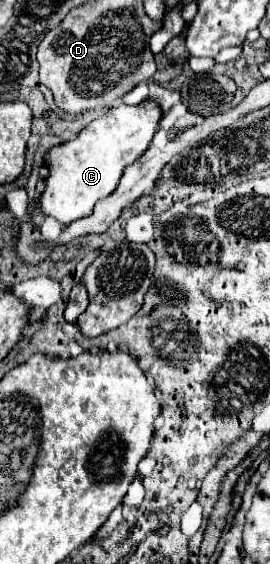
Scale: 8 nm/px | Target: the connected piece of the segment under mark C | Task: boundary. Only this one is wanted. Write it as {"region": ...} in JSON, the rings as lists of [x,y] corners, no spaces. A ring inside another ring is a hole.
{"region":[[[146,98],[136,106],[122,102],[98,120],[90,122],[74,140],[54,146],[46,154],[50,176],[46,178],[46,188],[40,198],[44,216],[52,216],[60,224],[68,226],[72,220],[92,214],[94,204],[102,196],[114,192],[124,168],[146,152],[160,120],[162,108],[152,98]]]}

